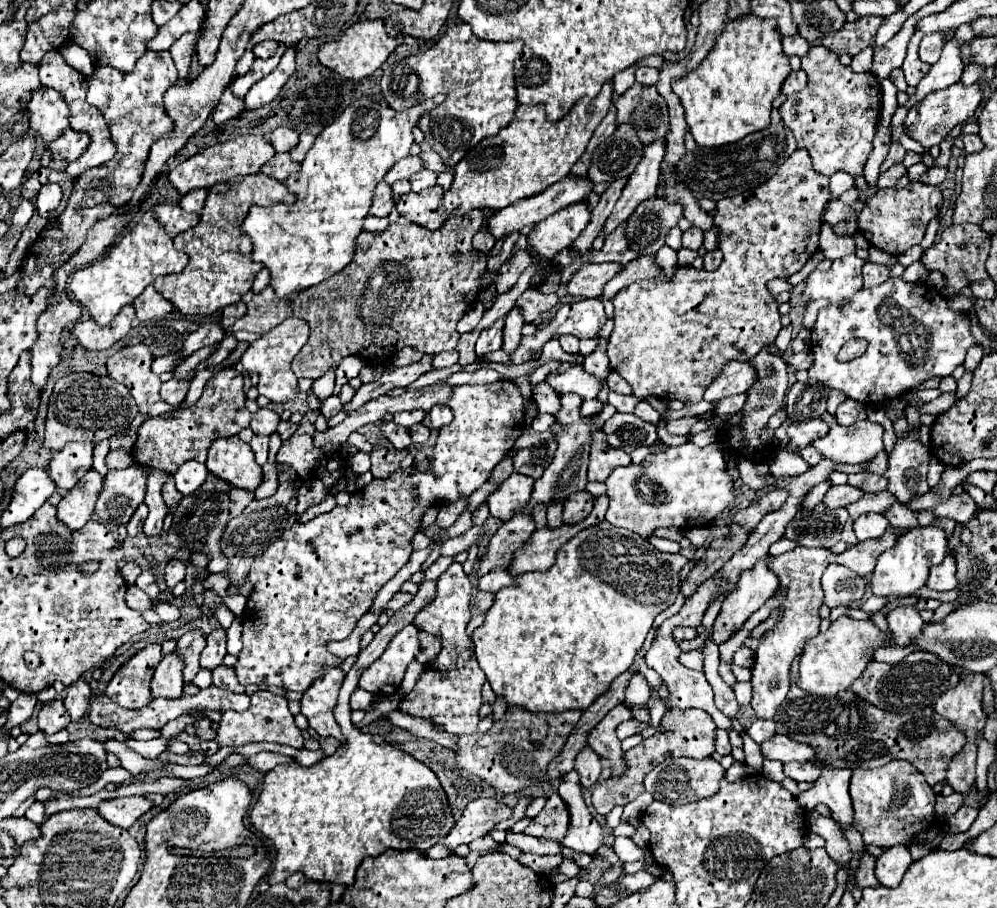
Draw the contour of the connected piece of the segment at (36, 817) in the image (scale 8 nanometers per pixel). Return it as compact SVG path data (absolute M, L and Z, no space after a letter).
M34 801L24 817L30 819L32 823L36 823L36 825L42 825L44 823L44 803L42 801Z

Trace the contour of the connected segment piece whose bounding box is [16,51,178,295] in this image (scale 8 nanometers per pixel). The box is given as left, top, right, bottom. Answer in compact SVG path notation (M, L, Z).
M146 51L136 61L134 71L130 73L118 71L114 67L96 67L92 71L92 75L88 77L86 101L90 105L96 105L102 111L110 127L112 141L116 145L116 155L110 161L106 161L106 165L86 169L78 179L74 179L74 189L64 213L54 221L50 221L50 229L46 229L46 237L38 237L30 253L24 257L16 291L24 295L32 295L40 287L52 289L54 269L60 267L84 243L88 229L98 221L110 217L118 207L130 201L144 173L144 163L150 145L172 129L172 121L162 105L162 97L176 81L178 81L178 71L168 51Z

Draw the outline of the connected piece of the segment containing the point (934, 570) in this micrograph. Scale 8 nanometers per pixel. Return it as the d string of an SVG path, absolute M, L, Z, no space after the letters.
M948 553L940 565L930 567L928 587L934 591L950 591L958 585L956 581L956 563L954 557Z

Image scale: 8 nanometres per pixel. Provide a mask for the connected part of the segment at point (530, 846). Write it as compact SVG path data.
M506 831L506 843L518 847L524 853L536 853L536 855L560 855L562 845L538 837L530 837L526 833L514 833Z

